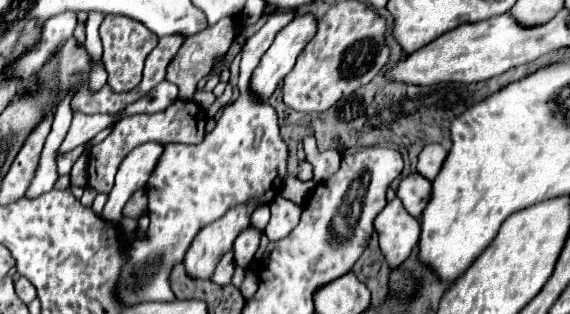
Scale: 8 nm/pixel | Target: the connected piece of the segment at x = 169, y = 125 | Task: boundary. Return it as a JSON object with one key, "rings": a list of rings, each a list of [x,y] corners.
{"rings":[[[176,101],[166,111],[152,113],[152,115],[136,115],[120,121],[112,129],[112,133],[98,145],[92,145],[90,149],[90,161],[88,161],[88,185],[94,187],[98,193],[110,193],[114,185],[114,175],[118,171],[120,161],[124,155],[128,155],[136,145],[148,143],[148,141],[160,141],[160,143],[200,143],[204,139],[204,125],[206,115],[194,101]]]}

